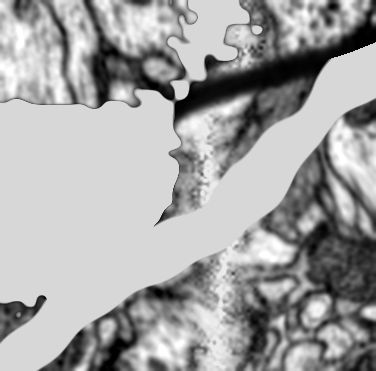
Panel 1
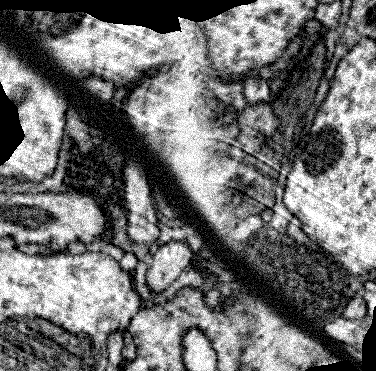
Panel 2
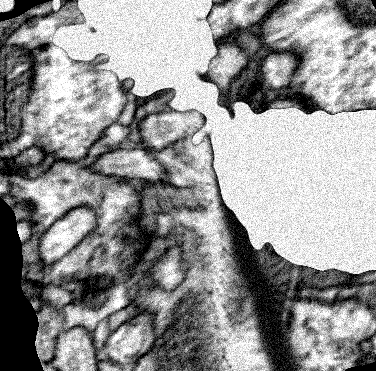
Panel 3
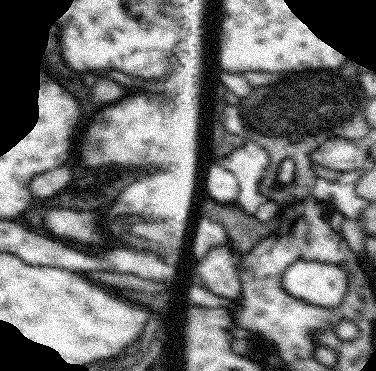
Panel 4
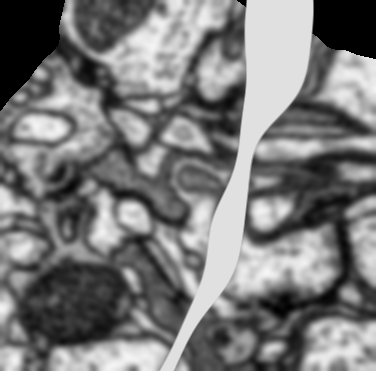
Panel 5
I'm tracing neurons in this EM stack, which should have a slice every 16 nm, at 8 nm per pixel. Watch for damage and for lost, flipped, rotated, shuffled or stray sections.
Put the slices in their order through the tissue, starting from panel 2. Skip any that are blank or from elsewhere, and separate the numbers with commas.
2, 1, 3, 4, 5

